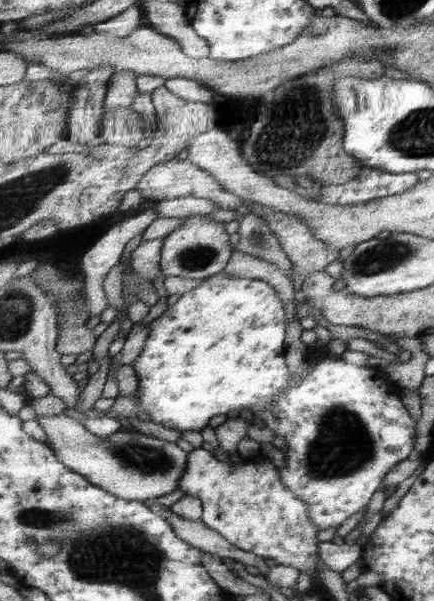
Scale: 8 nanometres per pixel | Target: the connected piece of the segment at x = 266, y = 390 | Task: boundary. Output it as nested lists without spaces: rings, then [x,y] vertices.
[[[220,271],[194,291],[180,296],[156,319],[147,324],[148,337],[140,355],[130,366],[138,377],[135,397],[153,423],[178,432],[202,431],[216,415],[249,408],[277,437],[287,442],[286,468],[281,475],[286,486],[309,505],[318,531],[339,527],[372,501],[386,475],[398,463],[416,455],[416,422],[402,403],[400,389],[386,379],[383,371],[346,364],[322,348],[307,351],[309,373],[300,383],[289,385],[286,363],[286,311],[278,291],[266,281],[232,277]]]

